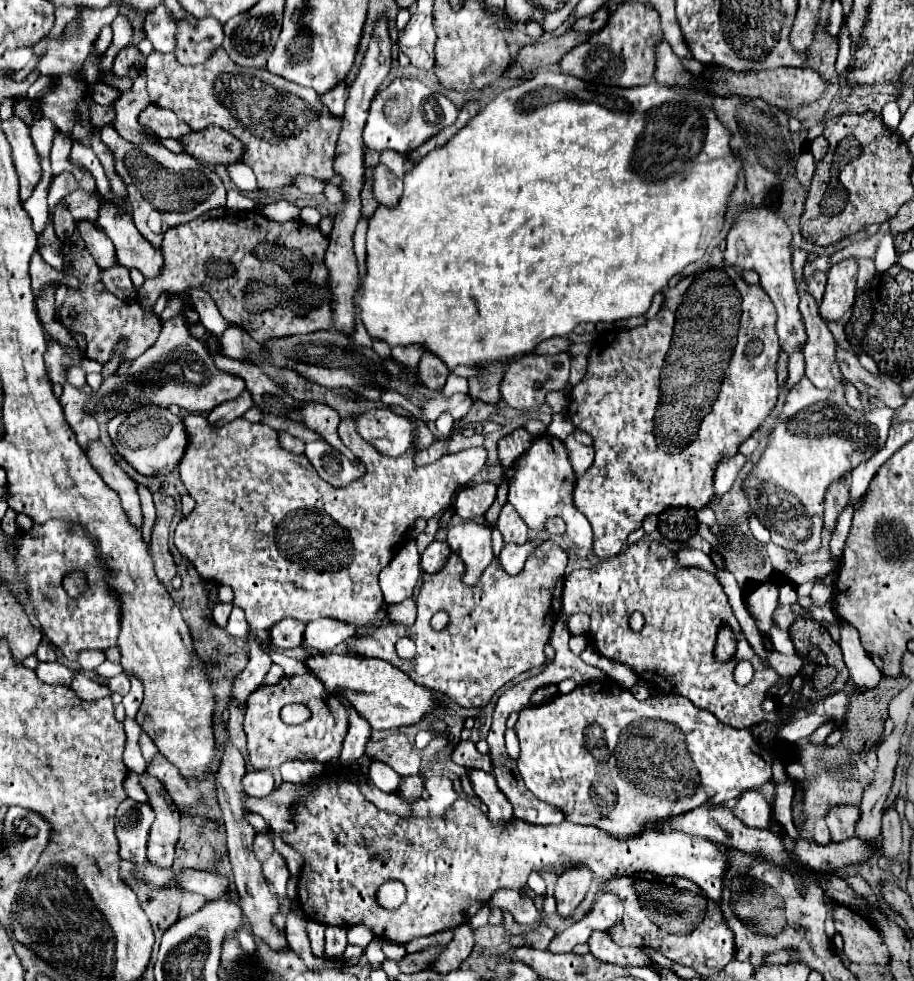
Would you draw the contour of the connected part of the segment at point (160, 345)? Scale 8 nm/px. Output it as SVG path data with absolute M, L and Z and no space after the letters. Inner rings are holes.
M175 316L163 322L163 330L157 342L133 360L131 368L125 372L123 382L109 376L99 392L93 392L89 400L89 412L97 416L99 424L109 422L113 416L125 410L135 410L141 404L171 406L177 404L191 412L211 412L215 406L235 400L245 390L245 380L237 374L223 372L213 364L207 348L195 340L185 322Z

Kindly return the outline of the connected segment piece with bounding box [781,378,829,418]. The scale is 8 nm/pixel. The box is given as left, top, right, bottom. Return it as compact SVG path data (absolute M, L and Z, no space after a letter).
M803 378L803 380L795 386L795 390L789 394L789 400L787 400L787 404L783 406L781 418L783 418L783 416L793 416L793 414L797 414L799 410L803 410L803 408L807 408L807 406L811 406L811 404L815 404L815 402L823 402L823 400L827 400L827 396L829 396L827 390L819 390L819 388L815 388L807 378Z

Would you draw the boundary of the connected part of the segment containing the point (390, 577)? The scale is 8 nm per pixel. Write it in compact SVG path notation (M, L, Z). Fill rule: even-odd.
M409 540L403 544L397 556L381 570L379 584L387 604L403 602L405 598L413 596L413 590L419 586L419 580L423 578L419 562L419 550L415 542Z

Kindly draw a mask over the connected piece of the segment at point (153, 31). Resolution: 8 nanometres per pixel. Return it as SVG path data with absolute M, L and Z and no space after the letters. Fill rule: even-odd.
M163 4L147 14L145 32L147 32L149 40L153 42L155 50L173 52L173 46L177 44L175 30L177 30L177 24L173 22L173 18L169 18L169 12Z

